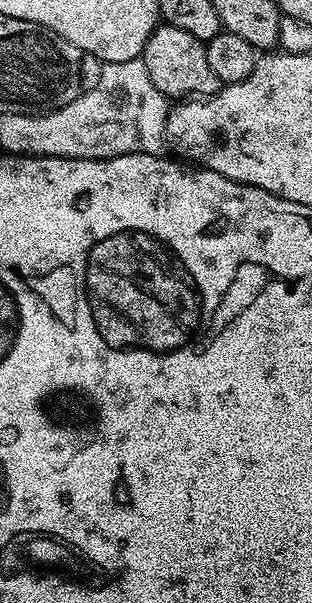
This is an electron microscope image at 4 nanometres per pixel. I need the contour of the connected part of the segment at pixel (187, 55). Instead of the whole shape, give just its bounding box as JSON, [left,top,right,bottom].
[141,23,221,102]

